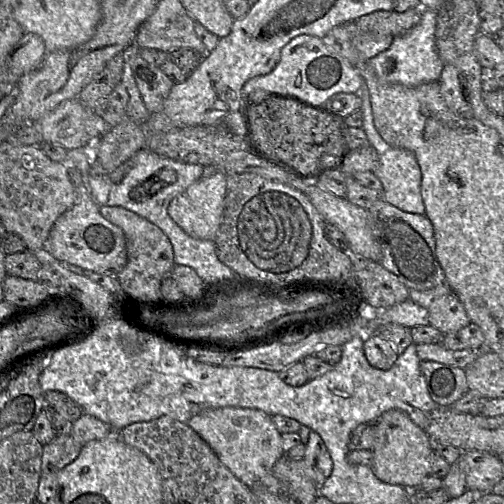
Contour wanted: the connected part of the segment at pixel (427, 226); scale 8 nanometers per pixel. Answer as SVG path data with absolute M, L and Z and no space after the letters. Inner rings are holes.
M383 198L369 208L370 227L382 250L379 263L409 289L427 291L445 282L444 272L437 260L433 225L425 214L402 211Z

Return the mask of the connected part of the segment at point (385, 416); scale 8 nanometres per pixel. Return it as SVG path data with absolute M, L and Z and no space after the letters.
M398 409L384 412L375 423L375 442L372 446L374 474L381 481L415 489L426 477L431 475L434 441L426 431L417 426L409 416Z

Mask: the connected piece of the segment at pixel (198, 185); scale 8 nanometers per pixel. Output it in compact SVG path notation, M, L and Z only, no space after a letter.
M223 171L202 176L168 206L168 214L188 235L198 239L214 240L225 206L227 175Z

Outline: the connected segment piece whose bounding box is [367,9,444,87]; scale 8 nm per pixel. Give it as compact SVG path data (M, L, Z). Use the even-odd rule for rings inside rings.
M422 9L419 22L408 32L394 37L391 45L370 58L367 63L383 84L400 84L416 87L431 81L438 81L444 63L439 57L435 44L436 11ZM393 62L393 71L389 72L388 63Z

